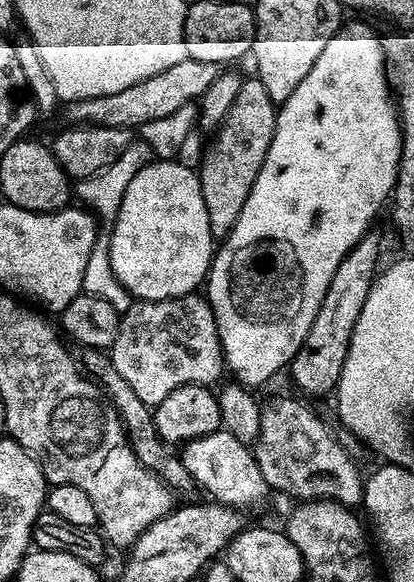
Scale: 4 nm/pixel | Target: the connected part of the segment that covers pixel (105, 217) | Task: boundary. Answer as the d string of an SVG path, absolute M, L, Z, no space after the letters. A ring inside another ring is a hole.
M140 137L134 140L127 147L126 151L119 159L100 173L80 180L75 186L75 199L80 210L83 210L94 225L95 235L93 237L93 247L89 251L89 267L91 275L89 278L89 289L92 294L112 301L116 306L126 307L133 296L133 290L116 263L116 241L119 223L121 221L121 211L125 203L125 191L129 191L129 182L134 174L142 167L145 167L154 157L153 151L147 143Z

